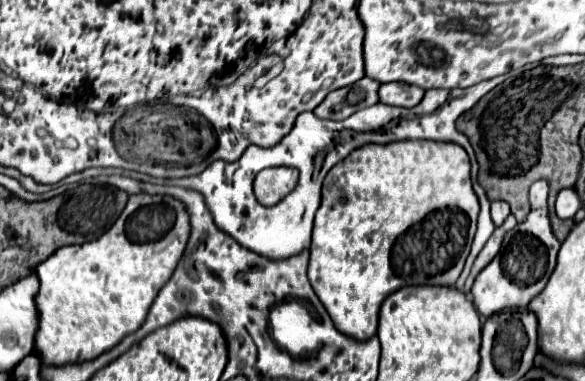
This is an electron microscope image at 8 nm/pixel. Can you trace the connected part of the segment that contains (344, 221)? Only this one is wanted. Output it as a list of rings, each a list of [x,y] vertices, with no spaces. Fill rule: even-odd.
[[[406,139],[406,141],[386,143],[386,145],[368,143],[368,145],[362,145],[360,149],[352,151],[344,161],[336,163],[324,179],[321,204],[316,213],[316,219],[314,219],[312,245],[310,245],[310,267],[308,267],[310,283],[312,283],[318,299],[328,309],[336,329],[348,337],[370,339],[372,335],[376,335],[376,329],[378,329],[378,313],[380,313],[382,301],[396,289],[400,289],[404,285],[430,285],[430,283],[432,285],[454,285],[456,279],[460,277],[464,261],[470,253],[470,245],[472,245],[472,239],[476,233],[478,213],[480,213],[480,203],[478,203],[478,197],[476,197],[476,193],[472,189],[472,181],[470,181],[470,159],[468,159],[468,153],[464,153],[464,149],[458,143],[442,143],[442,141],[430,141],[430,139],[416,139],[416,141]]]

